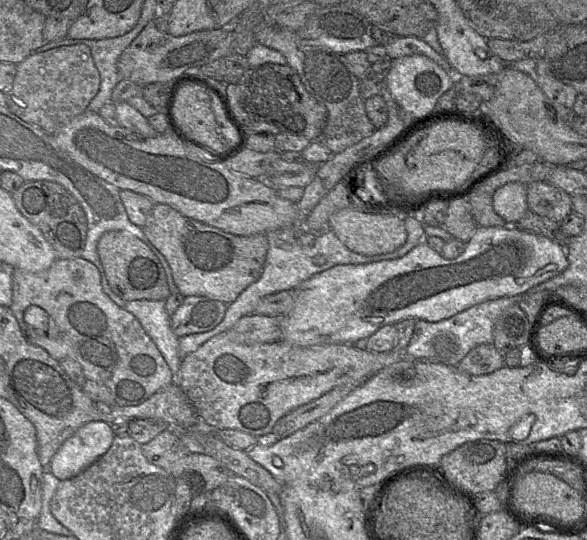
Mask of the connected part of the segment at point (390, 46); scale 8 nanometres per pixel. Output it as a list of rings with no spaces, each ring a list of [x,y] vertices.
[[[415,36],[397,37],[394,41],[383,46],[385,46],[388,59],[396,59],[410,55],[423,55],[443,69],[451,72],[450,65],[443,54],[434,51],[422,38]]]

